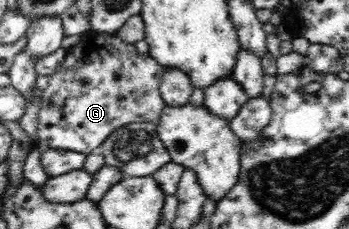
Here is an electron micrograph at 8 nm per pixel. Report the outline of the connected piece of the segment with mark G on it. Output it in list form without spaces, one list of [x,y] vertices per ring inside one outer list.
[[[89,31],[79,44],[70,48],[62,70],[51,75],[48,87],[41,93],[41,107],[38,117],[38,138],[41,148],[48,147],[80,154],[92,154],[106,137],[132,123],[154,123],[162,115],[165,104],[160,96],[159,83],[165,72],[147,53],[137,54],[134,45],[128,45],[115,37],[115,33],[94,33]]]

